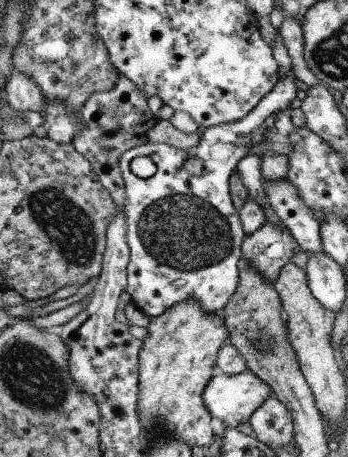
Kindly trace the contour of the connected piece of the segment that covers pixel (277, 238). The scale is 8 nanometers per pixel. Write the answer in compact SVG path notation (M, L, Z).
M266 221L263 227L243 240L241 259L248 263L248 267L256 269L268 283L274 283L282 267L302 252L285 226L276 227Z

